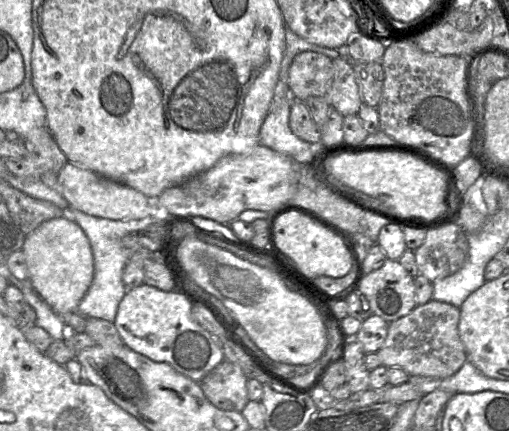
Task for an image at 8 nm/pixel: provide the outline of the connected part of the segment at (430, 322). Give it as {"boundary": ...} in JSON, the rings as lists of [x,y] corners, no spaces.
{"boundary":[[[434,299],[417,305],[409,314],[388,323],[386,338],[376,352],[386,368],[400,367],[409,376],[443,379],[456,373],[467,361],[458,332],[460,309]]]}

